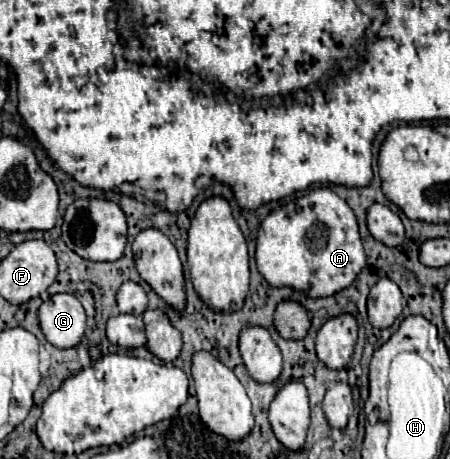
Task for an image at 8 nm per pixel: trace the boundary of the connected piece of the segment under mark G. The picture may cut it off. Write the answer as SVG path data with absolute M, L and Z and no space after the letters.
M74 294L50 296L42 302L38 318L46 340L56 348L72 348L84 336L86 314Z

